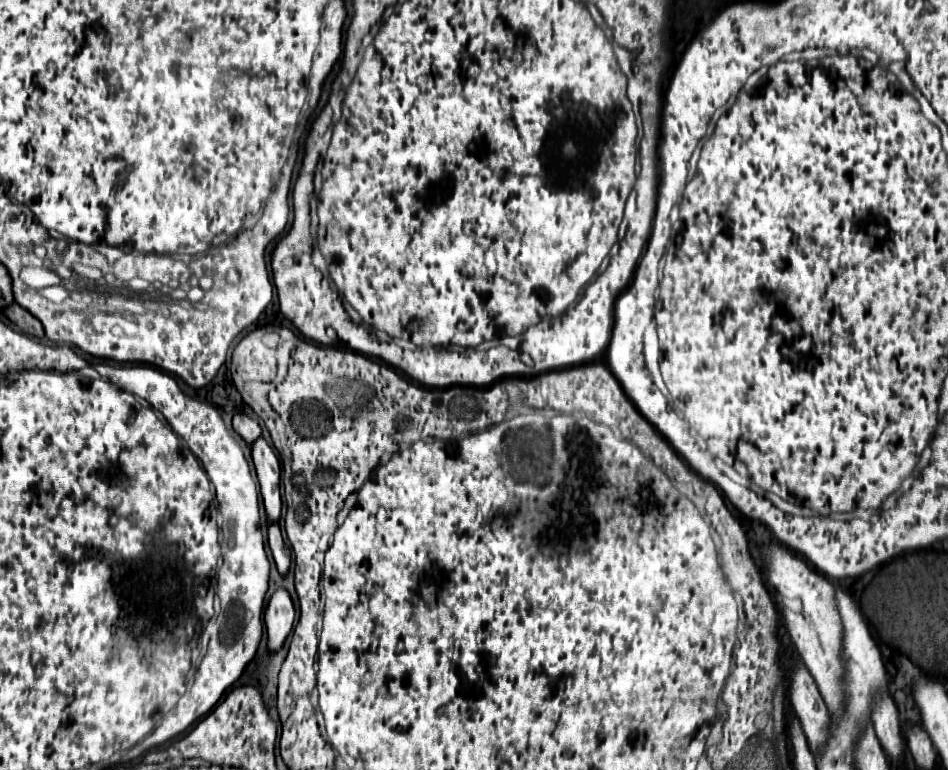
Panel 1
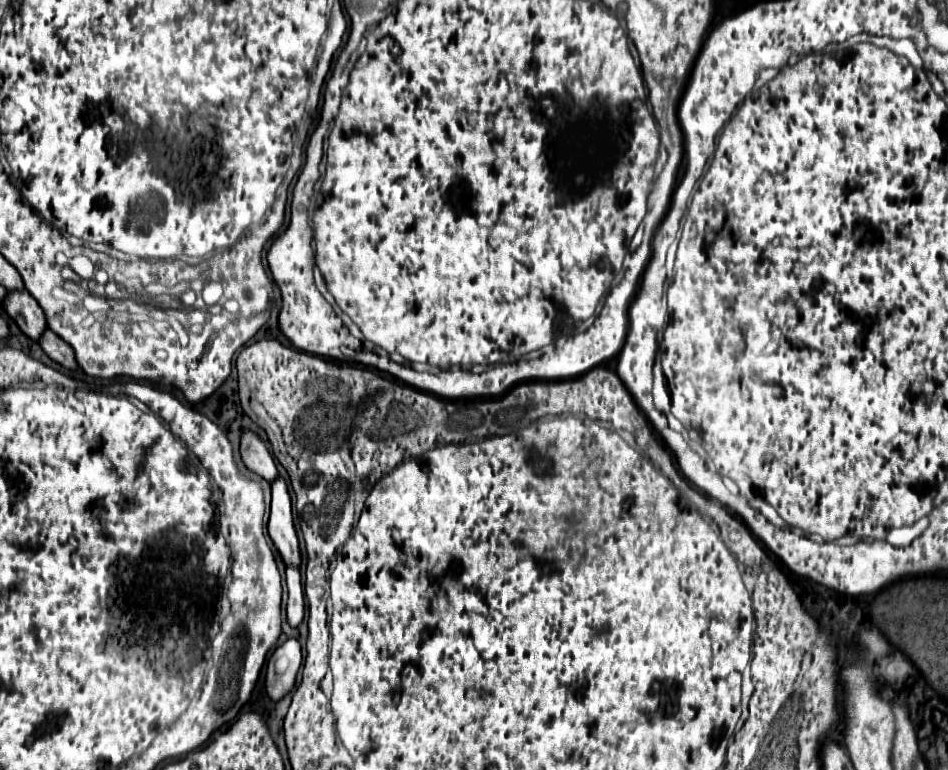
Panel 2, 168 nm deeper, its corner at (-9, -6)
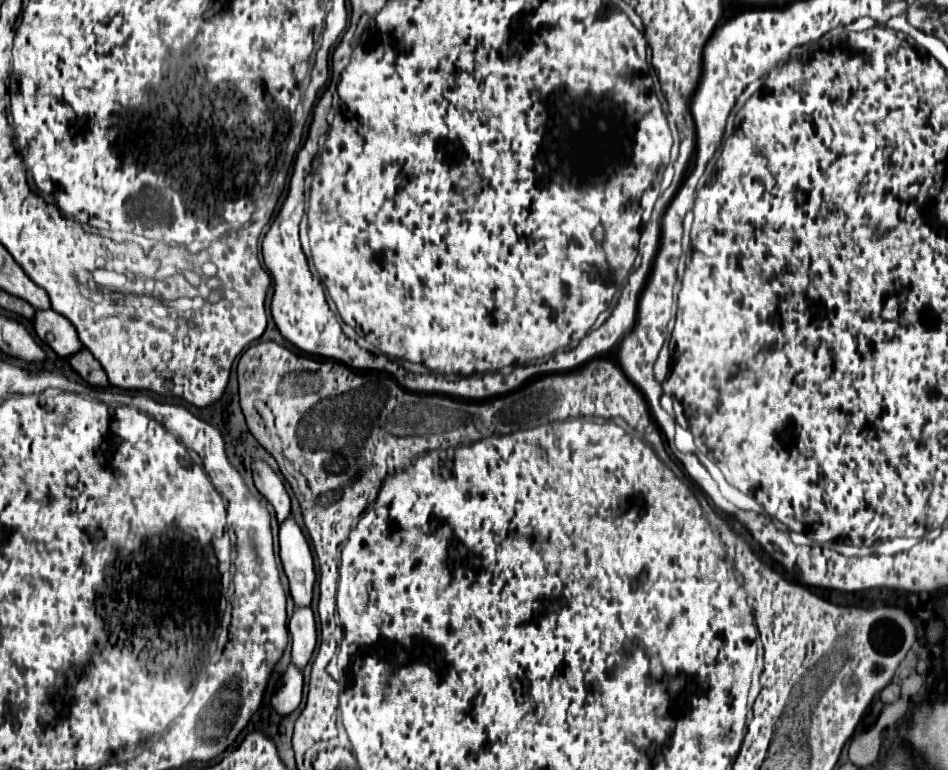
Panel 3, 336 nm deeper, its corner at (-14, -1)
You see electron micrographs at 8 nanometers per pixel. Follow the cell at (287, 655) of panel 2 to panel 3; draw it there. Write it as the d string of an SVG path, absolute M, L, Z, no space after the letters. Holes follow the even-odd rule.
M288 664L286 672L282 674L280 688L272 696L272 706L278 714L286 716L298 708L302 700L302 670L294 664Z

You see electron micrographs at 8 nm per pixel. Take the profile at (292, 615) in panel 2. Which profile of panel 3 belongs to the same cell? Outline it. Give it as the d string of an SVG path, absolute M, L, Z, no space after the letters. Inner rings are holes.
M310 606L296 608L290 622L290 636L292 636L292 662L298 668L304 668L312 658L316 646L316 624Z

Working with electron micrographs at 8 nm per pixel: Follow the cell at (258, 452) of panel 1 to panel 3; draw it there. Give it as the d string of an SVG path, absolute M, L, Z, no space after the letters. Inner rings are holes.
M290 514L280 524L280 558L284 572L290 580L290 594L296 606L310 606L312 602L312 586L314 586L314 560L310 546Z

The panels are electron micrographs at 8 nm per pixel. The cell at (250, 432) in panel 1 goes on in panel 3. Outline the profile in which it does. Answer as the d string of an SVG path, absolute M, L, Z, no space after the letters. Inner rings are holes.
M264 460L252 462L252 474L254 474L256 488L274 506L276 518L278 518L278 522L282 522L290 514L290 498L288 498L282 478Z

